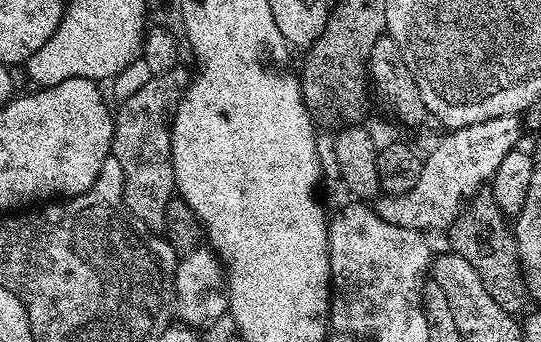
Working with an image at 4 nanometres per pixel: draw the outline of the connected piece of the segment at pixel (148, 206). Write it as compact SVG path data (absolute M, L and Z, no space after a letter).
M178 65L172 71L146 78L146 83L138 91L133 91L125 99L121 108L116 108L113 121L113 146L112 158L123 165L123 198L129 206L129 212L137 218L138 224L148 227L154 233L164 232L165 214L167 205L175 191L173 182L173 158L171 157L170 131L173 129L173 114L177 112L177 106L181 98L185 96L185 88L188 87L191 78L190 72Z

